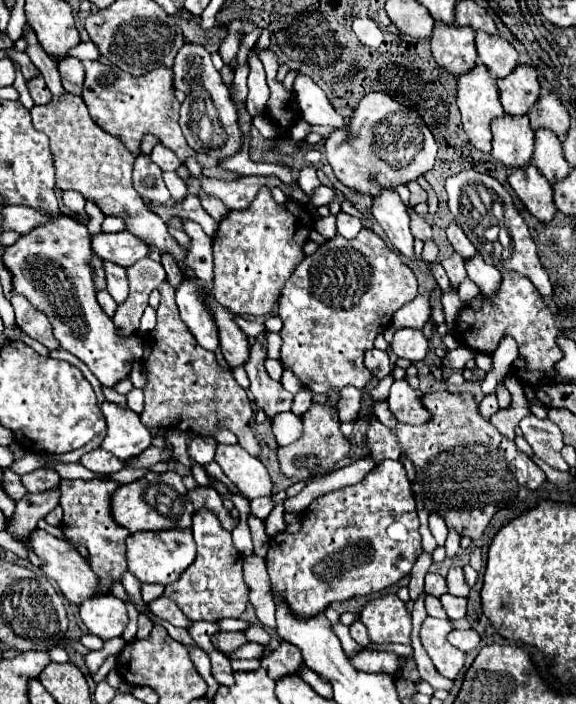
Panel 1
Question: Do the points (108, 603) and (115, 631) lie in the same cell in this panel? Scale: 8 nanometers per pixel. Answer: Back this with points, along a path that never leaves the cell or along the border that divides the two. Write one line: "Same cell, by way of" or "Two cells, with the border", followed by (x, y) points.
Same cell, by way of (108, 625)

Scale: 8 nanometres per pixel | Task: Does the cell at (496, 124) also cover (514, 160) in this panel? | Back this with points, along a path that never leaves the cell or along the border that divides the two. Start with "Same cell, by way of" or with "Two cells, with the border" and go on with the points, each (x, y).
Same cell, by way of (507, 157)

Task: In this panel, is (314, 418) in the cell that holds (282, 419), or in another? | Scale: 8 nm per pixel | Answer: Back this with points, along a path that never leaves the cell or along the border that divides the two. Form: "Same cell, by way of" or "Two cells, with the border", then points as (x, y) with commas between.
Two cells, with the border (280, 446), (287, 446), (288, 444), (291, 444), (293, 441), (299, 439), (300, 436), (303, 436), (304, 425), (302, 422), (302, 418)

